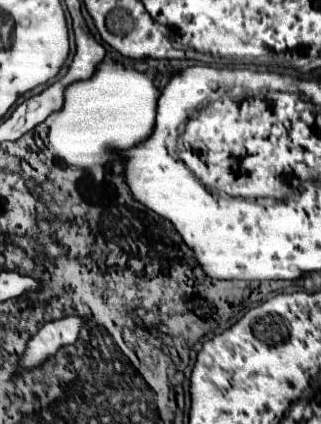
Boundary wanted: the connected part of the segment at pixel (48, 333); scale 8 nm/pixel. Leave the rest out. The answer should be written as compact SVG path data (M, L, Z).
M63 317L57 321L45 323L35 337L31 337L23 359L19 361L21 369L31 369L43 363L47 357L55 355L59 347L71 345L77 341L79 329L83 325L81 317Z

